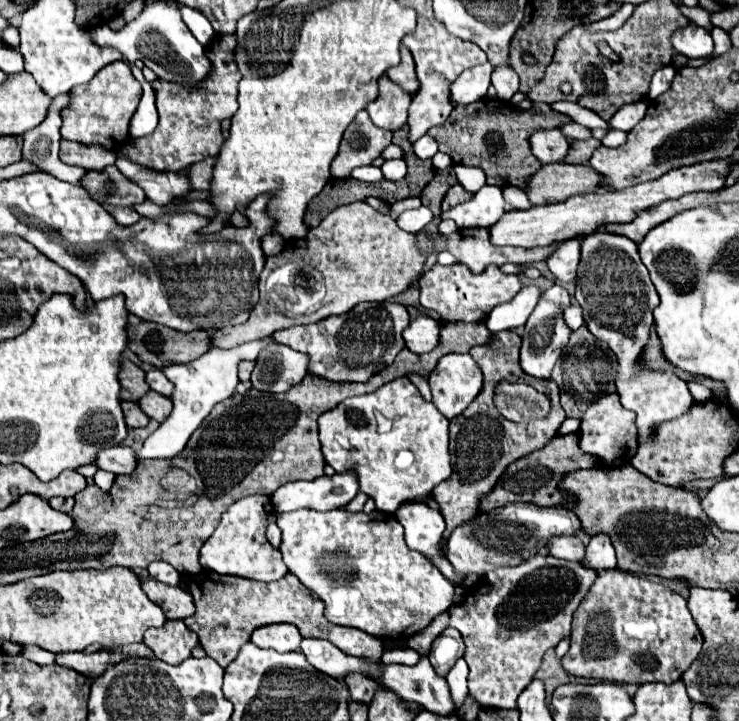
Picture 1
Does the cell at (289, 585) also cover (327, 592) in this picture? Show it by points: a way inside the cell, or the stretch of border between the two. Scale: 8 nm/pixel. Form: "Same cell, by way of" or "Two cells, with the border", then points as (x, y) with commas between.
Two cells, with the border (289, 571), (296, 575), (301, 585), (306, 586), (315, 597), (320, 598), (325, 604), (325, 615), (330, 622), (340, 626), (357, 628), (365, 632)

